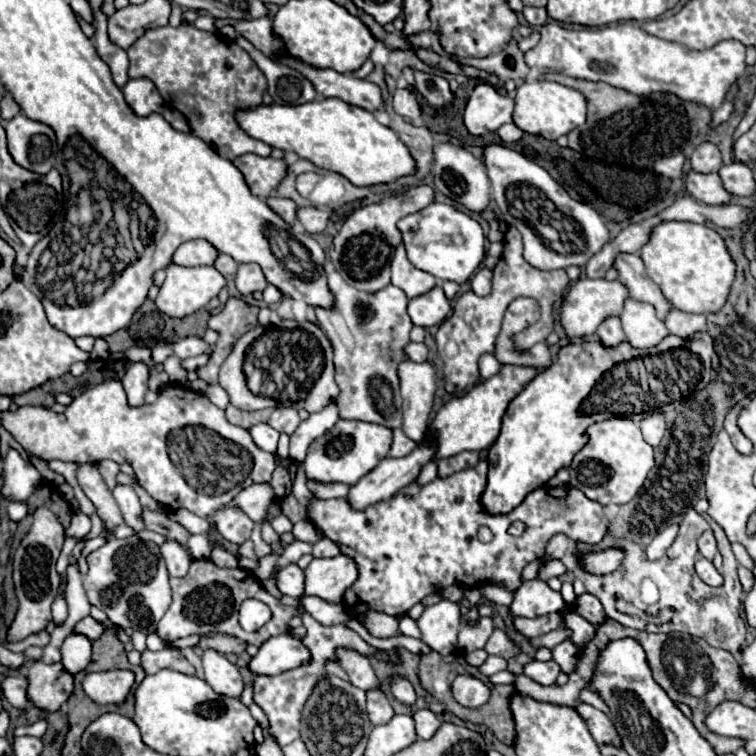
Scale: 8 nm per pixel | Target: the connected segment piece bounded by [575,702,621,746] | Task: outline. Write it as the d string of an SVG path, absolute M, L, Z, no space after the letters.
M577 704L577 714L587 722L587 728L597 744L615 744L621 746L621 738L613 728L613 722L609 716L605 716L601 710L589 706L589 704Z

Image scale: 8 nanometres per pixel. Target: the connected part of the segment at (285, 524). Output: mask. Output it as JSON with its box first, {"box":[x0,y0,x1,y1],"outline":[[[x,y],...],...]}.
{"box":[271,516,293,536],"outline":[[[287,516],[275,518],[275,520],[271,522],[271,526],[273,526],[273,530],[275,530],[279,536],[283,536],[285,532],[291,532],[291,530],[293,530],[293,524],[291,524],[291,520],[289,520]]]}

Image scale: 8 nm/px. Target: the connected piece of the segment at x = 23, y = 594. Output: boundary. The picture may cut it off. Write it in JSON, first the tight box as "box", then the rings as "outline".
{"box":[7,508,65,642],"outline":[[[37,508],[33,512],[33,526],[29,534],[23,538],[21,546],[17,548],[13,556],[13,580],[15,580],[15,594],[19,598],[19,610],[15,616],[15,622],[11,624],[7,632],[7,640],[19,642],[31,634],[37,634],[45,630],[45,626],[51,622],[51,604],[57,596],[61,578],[55,570],[55,564],[59,560],[63,542],[65,542],[65,528],[57,520],[57,516],[49,508]]]}

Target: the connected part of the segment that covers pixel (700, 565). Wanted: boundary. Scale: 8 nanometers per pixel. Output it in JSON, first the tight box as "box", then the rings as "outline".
{"box":[695,558,723,586],"outline":[[[699,558],[695,562],[695,570],[699,574],[699,578],[709,584],[709,586],[721,586],[723,584],[723,576],[717,572],[717,568],[713,566],[713,562],[705,560],[705,558]]]}

